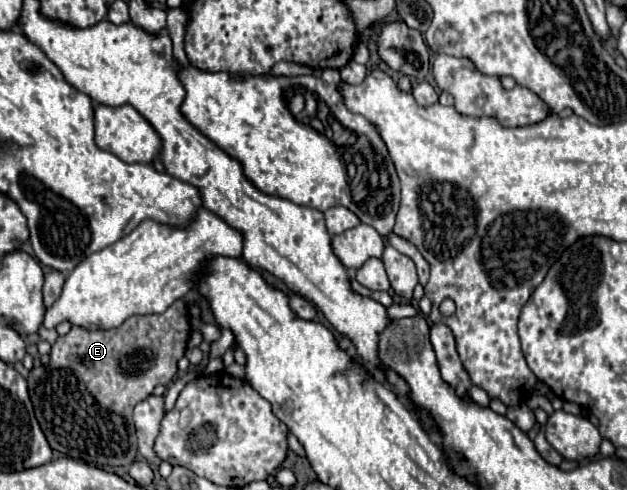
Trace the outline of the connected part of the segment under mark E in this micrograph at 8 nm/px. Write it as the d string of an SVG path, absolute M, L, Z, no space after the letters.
M175 301L161 315L131 317L111 331L87 331L83 327L73 327L69 335L59 337L55 343L55 347L59 345L59 355L55 355L47 367L33 367L27 377L29 397L49 445L71 459L97 467L129 467L137 455L133 407L147 399L155 385L167 385L173 379L177 373L177 361L185 353L189 333L189 311L183 301Z

